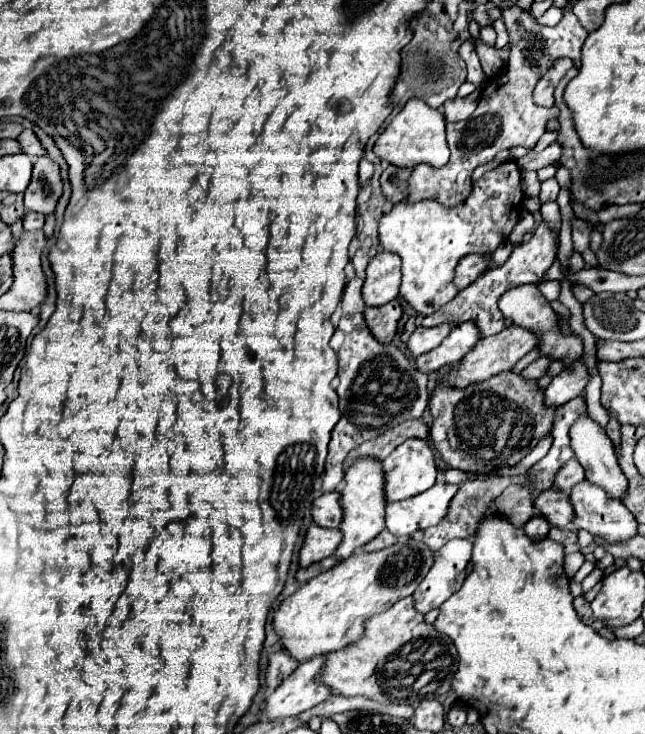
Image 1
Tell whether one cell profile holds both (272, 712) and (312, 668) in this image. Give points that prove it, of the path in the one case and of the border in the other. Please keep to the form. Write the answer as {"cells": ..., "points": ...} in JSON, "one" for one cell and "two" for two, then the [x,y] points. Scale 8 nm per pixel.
{"cells":"one","points":[[284,707],[297,690]]}

